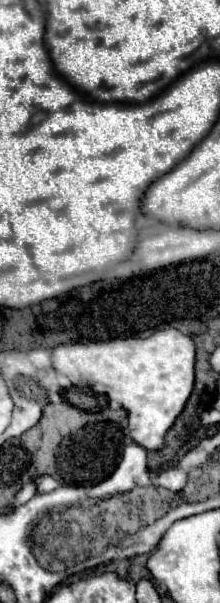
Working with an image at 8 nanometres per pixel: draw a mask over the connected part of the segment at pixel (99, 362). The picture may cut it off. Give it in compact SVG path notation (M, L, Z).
M165 328L147 338L115 338L107 342L89 342L89 344L61 344L51 350L51 364L59 374L65 374L73 386L91 388L97 394L107 394L109 400L123 406L129 414L131 438L147 450L157 450L163 446L165 432L181 414L193 390L195 344L189 336L181 334L179 330Z

